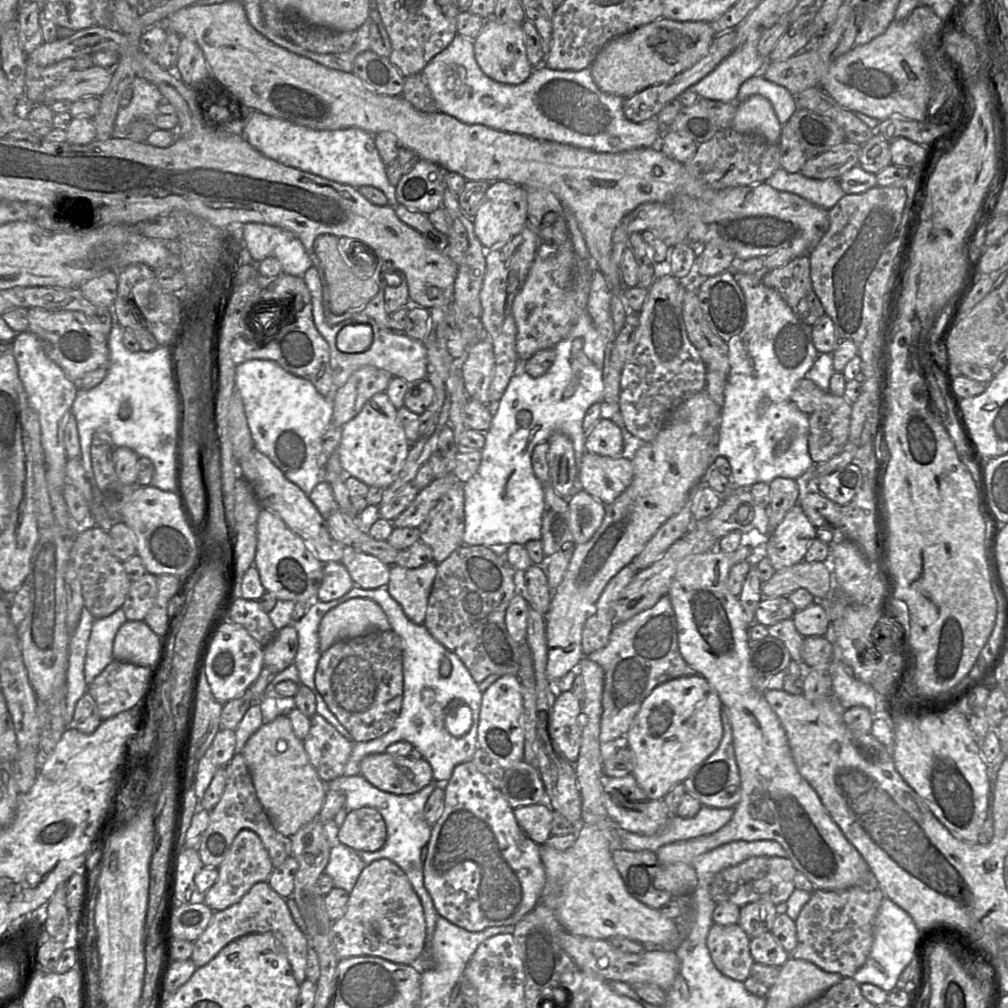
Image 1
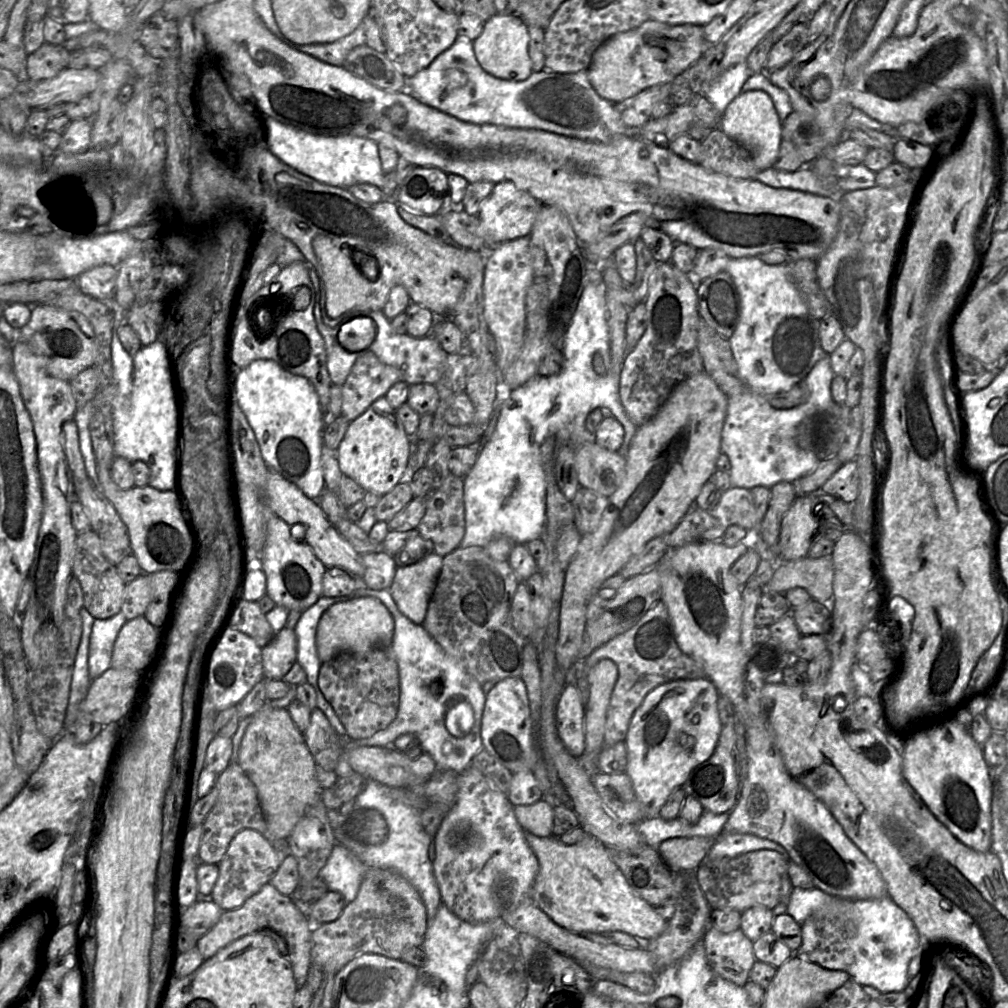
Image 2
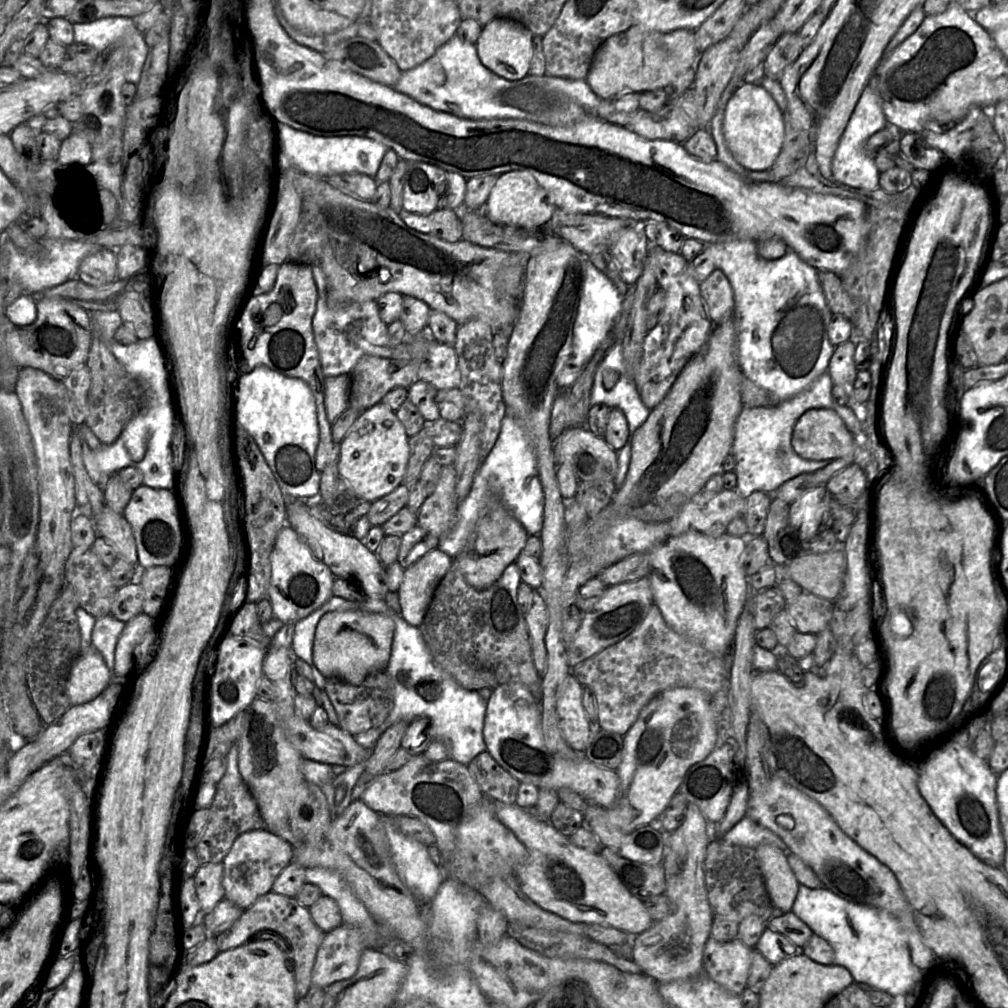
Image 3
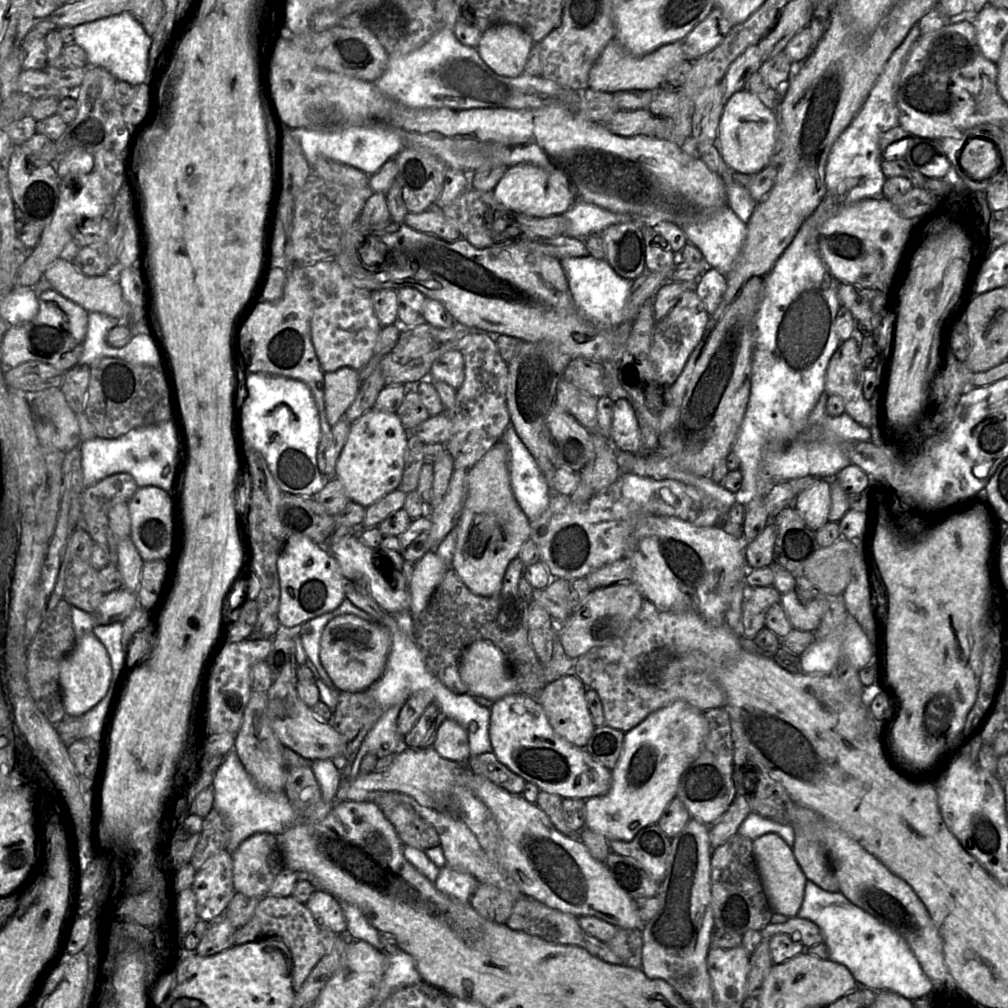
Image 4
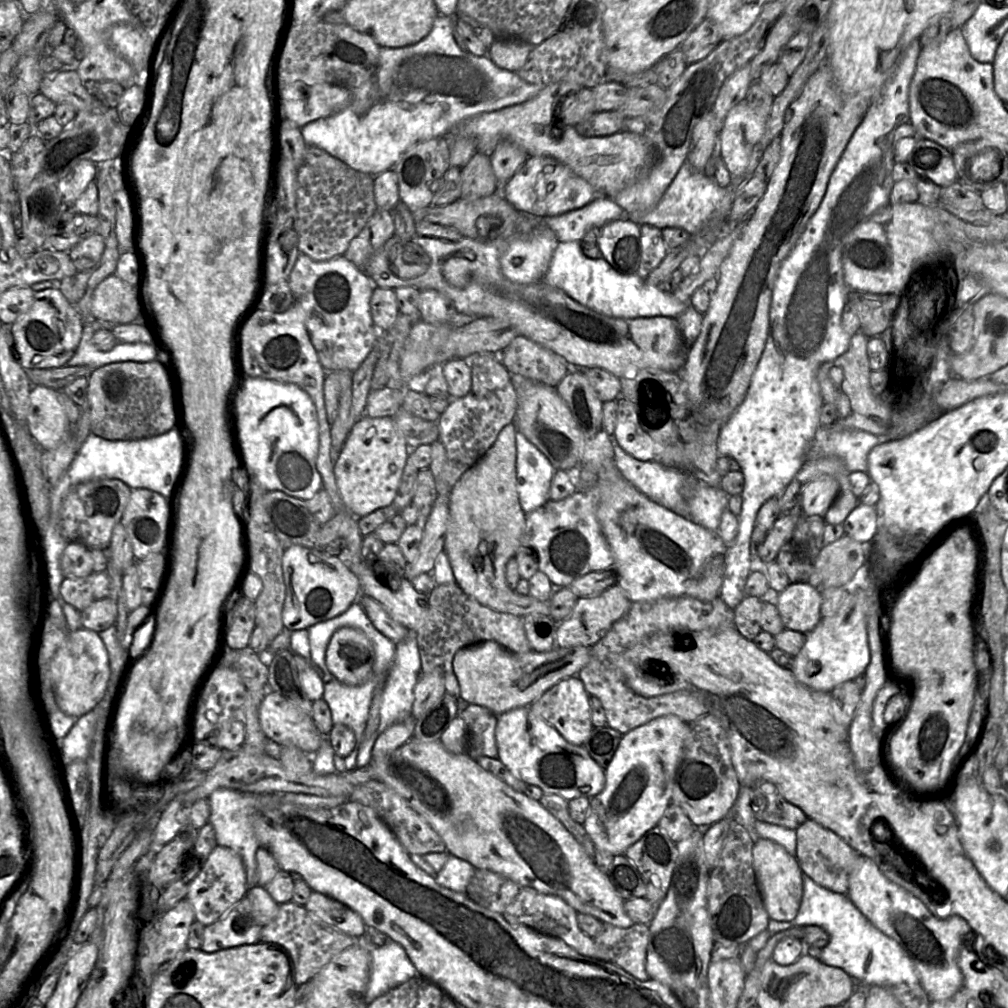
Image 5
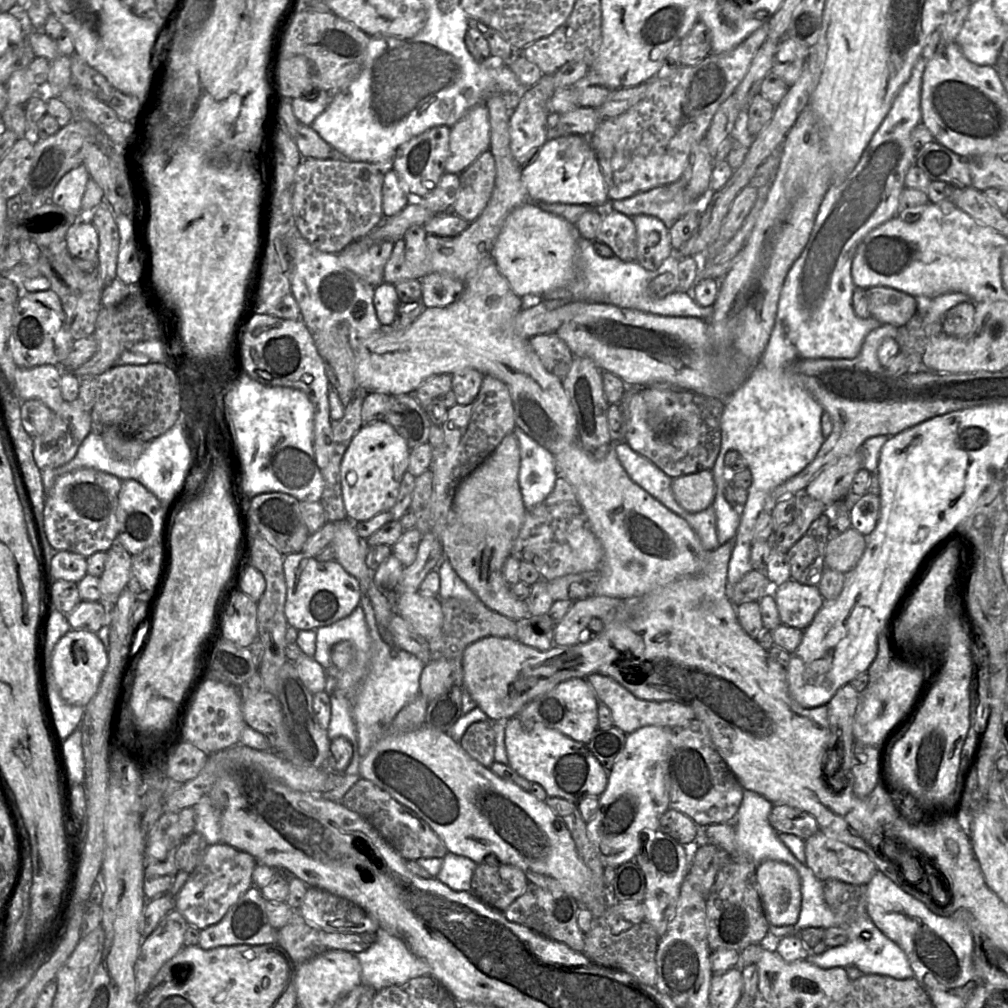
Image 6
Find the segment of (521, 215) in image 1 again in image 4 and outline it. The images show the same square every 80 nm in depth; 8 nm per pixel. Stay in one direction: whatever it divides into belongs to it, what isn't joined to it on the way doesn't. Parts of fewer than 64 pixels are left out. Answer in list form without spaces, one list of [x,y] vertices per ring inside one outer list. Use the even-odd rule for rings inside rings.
[[[532,164],[508,168],[492,192],[507,209],[534,218],[548,218],[566,213],[576,202],[574,194],[546,170]]]

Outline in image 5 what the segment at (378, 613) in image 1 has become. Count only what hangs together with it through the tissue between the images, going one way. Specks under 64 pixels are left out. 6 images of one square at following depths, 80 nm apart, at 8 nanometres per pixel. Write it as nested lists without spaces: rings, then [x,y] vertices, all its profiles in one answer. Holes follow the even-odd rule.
[[[341,627],[329,640],[326,666],[342,683],[354,686],[366,682],[372,674],[374,661],[373,644],[358,628]]]

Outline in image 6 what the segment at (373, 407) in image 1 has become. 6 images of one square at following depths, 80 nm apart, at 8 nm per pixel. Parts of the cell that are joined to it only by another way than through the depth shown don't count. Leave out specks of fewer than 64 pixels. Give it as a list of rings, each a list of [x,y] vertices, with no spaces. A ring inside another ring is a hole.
[[[384,420],[363,424],[353,436],[340,464],[342,498],[347,518],[362,522],[391,510],[402,478],[408,470],[411,449],[405,439]]]

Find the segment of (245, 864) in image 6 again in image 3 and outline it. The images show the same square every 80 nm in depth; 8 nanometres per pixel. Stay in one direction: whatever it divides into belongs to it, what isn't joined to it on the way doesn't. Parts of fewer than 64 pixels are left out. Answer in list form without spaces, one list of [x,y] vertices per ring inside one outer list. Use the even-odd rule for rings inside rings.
[[[223,862],[209,863],[199,866],[194,875],[202,915],[210,913],[225,897],[222,885],[223,868]]]

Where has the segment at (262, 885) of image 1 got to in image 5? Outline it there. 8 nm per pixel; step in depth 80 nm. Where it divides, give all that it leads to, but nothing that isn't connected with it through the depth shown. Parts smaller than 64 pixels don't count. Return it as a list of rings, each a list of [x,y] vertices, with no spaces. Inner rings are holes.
[[[289,901],[279,905],[277,916],[262,927],[260,942],[278,944],[288,952],[297,986],[308,982],[322,967],[347,948],[359,944],[360,937],[353,937],[327,925],[310,914],[302,905]]]

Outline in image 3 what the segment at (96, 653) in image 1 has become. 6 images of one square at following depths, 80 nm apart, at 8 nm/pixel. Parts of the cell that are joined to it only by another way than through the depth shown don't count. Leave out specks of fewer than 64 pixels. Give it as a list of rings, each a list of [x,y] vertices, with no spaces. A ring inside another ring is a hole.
[[[108,614],[95,619],[91,633],[91,645],[103,657],[111,673],[111,681],[115,678],[115,648],[125,623]]]

